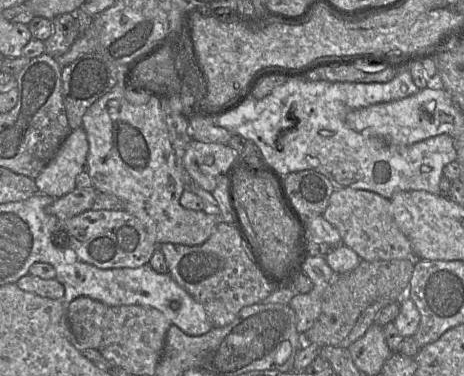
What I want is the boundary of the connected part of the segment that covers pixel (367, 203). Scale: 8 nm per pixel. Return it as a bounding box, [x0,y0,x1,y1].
[322,190,415,261]

